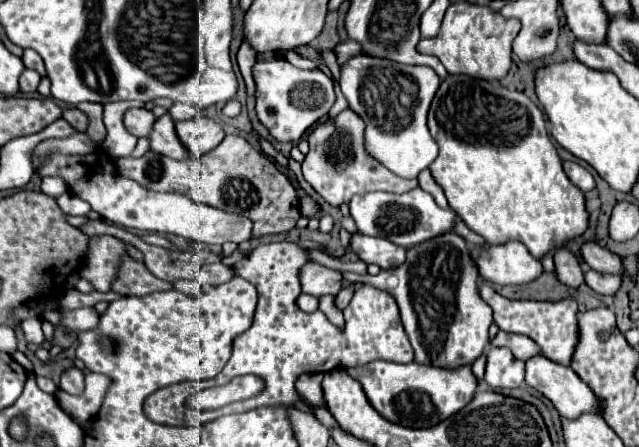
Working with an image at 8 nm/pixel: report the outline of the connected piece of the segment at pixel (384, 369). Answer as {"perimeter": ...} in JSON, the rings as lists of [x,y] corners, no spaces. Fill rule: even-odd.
{"perimeter":[[[371,361],[359,367],[345,367],[345,371],[361,383],[369,403],[385,419],[405,425],[405,427],[431,427],[439,419],[447,419],[459,409],[463,409],[475,395],[477,379],[471,367],[459,369],[439,369],[419,363],[391,363],[391,361]]]}

